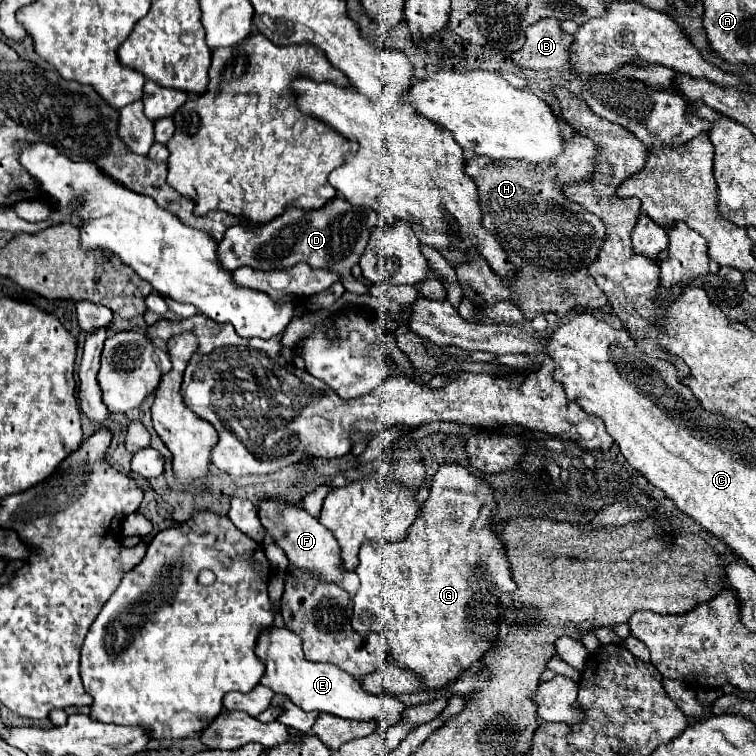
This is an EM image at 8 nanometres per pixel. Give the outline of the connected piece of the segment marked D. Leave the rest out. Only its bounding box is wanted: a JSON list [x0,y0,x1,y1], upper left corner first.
[219,195,385,295]

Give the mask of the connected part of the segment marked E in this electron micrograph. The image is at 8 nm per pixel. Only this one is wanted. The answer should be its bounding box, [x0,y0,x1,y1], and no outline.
[257,627,405,727]

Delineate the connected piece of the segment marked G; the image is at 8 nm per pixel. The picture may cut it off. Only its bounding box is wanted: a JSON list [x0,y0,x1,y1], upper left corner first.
[353,465,515,691]

